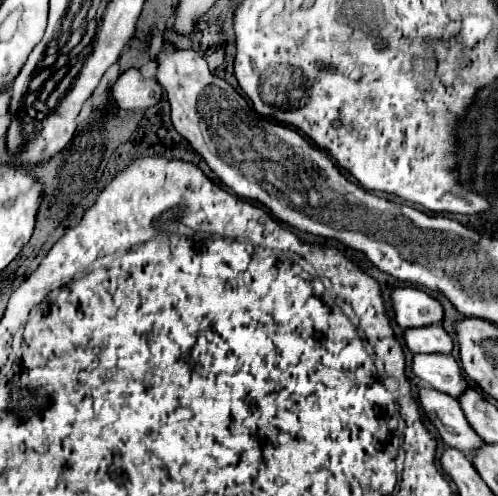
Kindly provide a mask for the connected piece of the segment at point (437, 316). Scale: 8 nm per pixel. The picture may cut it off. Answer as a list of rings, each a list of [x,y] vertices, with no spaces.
[[[396,288],[392,294],[392,308],[400,328],[420,328],[442,324],[442,304],[418,288]]]

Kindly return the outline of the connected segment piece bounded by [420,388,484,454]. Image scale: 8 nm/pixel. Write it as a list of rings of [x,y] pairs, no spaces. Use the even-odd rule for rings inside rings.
[[[422,388],[420,402],[446,446],[466,454],[482,448],[482,438],[470,428],[460,404],[454,398],[430,388]]]

